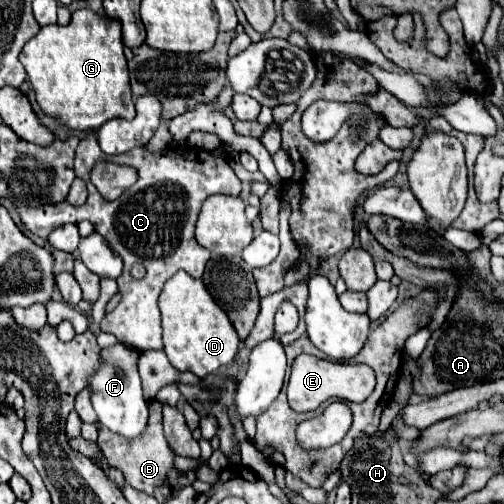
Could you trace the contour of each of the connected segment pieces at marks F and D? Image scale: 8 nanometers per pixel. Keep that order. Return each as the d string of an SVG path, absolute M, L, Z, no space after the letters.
M116 344L100 352L100 368L88 378L88 388L92 390L92 406L98 420L108 430L122 434L126 438L138 438L148 426L148 402L142 396L140 376L138 376L138 352L132 346Z
M176 272L164 284L158 306L162 312L164 352L176 370L190 370L198 378L204 378L216 370L224 370L236 360L240 344L238 334L232 322L226 318L226 312L214 302L202 280L190 278L186 272Z

